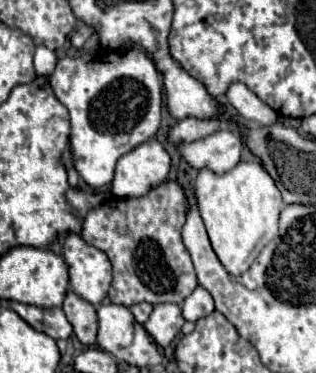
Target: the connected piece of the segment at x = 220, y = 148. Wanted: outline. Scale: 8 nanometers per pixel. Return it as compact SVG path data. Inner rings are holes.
M217 131L201 141L179 145L181 157L185 157L191 167L209 167L215 173L233 169L233 165L237 165L243 155L243 149L243 139L231 131Z

